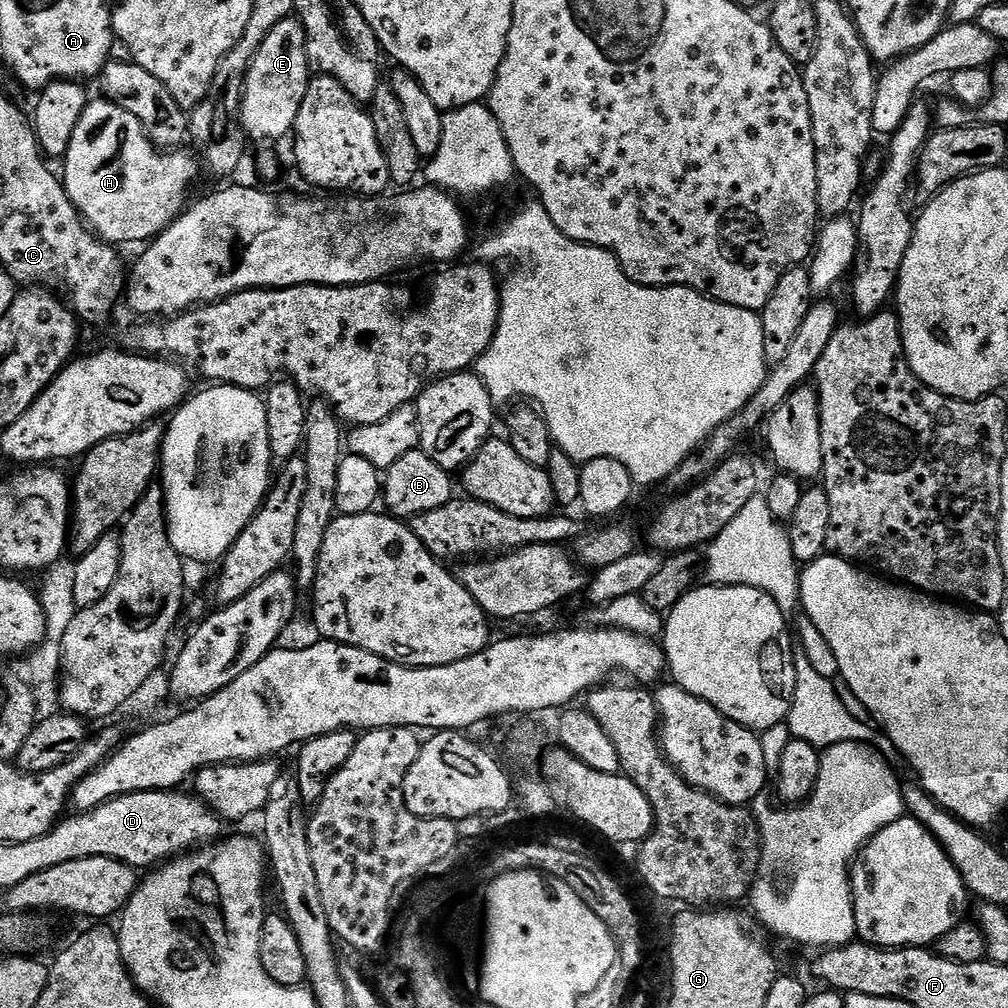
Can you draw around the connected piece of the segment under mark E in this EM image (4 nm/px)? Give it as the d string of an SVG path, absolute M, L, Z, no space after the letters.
M296 18L278 22L278 26L266 34L266 42L262 42L250 70L244 75L240 125L249 141L280 140L291 133L310 79L307 41L304 27Z

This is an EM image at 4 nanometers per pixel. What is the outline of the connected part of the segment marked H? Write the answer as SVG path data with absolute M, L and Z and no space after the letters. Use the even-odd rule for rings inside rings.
M103 98L93 99L86 106L78 126L74 126L74 138L70 138L68 153L62 157L62 179L70 202L80 211L84 223L107 244L136 244L139 240L152 242L165 232L180 216L189 203L188 191L196 180L198 164L195 157L185 150L161 150L150 142L144 133L142 122L134 114L126 114L116 104Z

